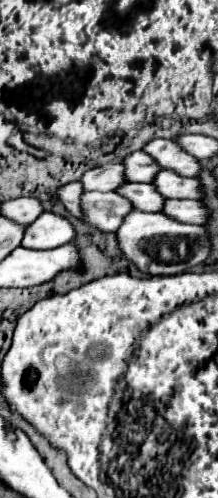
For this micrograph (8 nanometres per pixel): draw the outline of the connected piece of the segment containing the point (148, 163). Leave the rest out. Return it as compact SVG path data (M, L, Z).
M135 151L129 153L123 159L123 177L127 181L139 181L139 183L151 183L153 175L161 171L159 167L155 167L155 163L149 159L149 155L145 155L143 151Z

